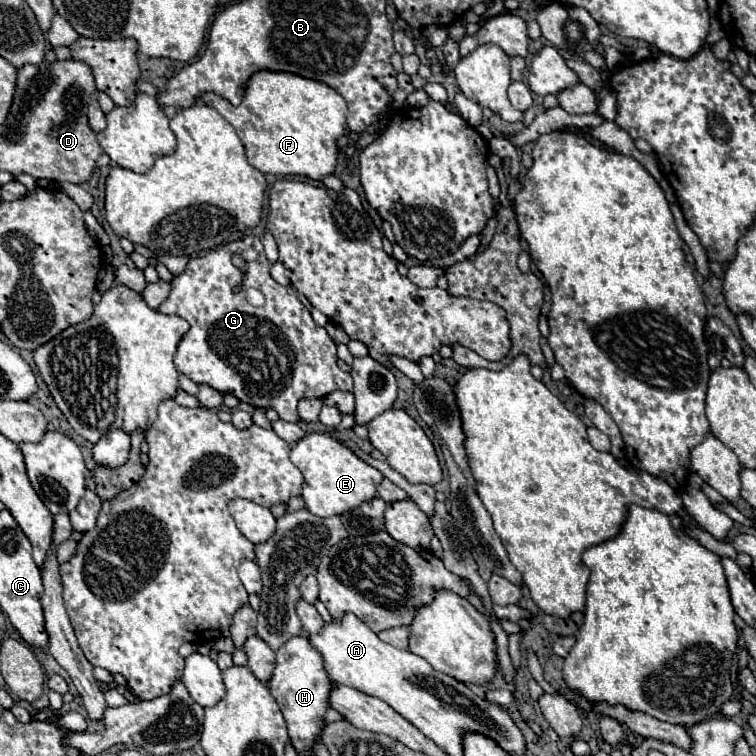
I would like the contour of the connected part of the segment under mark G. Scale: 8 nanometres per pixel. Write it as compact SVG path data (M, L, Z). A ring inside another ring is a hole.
M246 235L244 239L224 245L220 249L190 257L184 273L176 275L170 285L172 291L168 299L158 307L158 311L164 315L178 315L188 321L190 329L178 343L174 365L178 373L190 377L194 383L210 385L220 393L230 393L252 407L276 409L280 419L292 423L296 423L296 407L300 399L322 399L338 389L352 391L350 373L344 373L336 363L338 357L334 341L328 337L324 327L318 327L312 321L310 311L298 299L296 289L282 287L270 277L270 263L264 255L264 247L258 237ZM234 255L240 255L244 259L244 271L232 263ZM248 287L258 287L264 293L266 303L262 307L252 307L246 301L244 291Z

